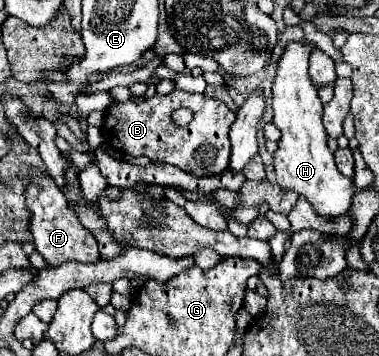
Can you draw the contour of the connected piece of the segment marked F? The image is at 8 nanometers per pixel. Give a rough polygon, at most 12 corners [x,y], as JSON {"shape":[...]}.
{"shape":[[29,166],[29,232],[47,266],[99,262],[97,240],[53,182]]}

